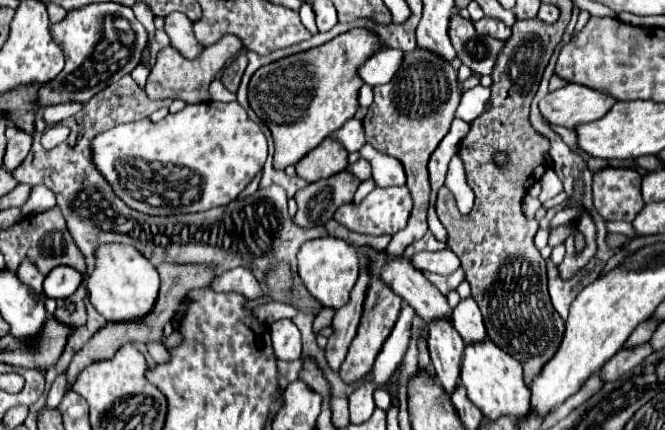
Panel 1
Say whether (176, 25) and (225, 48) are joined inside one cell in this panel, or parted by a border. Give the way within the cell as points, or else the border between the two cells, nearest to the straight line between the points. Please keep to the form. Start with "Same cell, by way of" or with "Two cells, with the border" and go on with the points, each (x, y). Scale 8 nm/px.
Two cells, with the border (171, 46), (177, 49), (181, 56), (189, 60), (196, 60), (203, 53), (205, 47)

